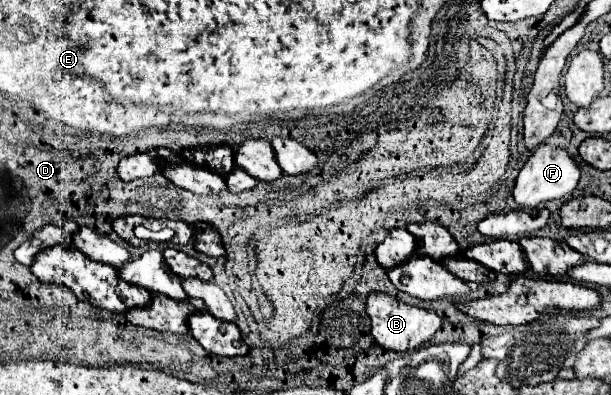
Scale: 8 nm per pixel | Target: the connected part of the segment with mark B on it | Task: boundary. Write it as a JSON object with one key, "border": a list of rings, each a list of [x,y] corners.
{"border":[[[376,292],[376,294],[368,296],[366,312],[368,312],[370,320],[372,320],[372,336],[374,336],[374,340],[382,348],[394,350],[394,352],[412,352],[412,350],[420,348],[442,326],[440,316],[436,316],[434,312],[422,310],[422,308],[416,308],[416,306],[408,306],[404,302],[394,300],[392,296],[388,296],[384,292]]]}

